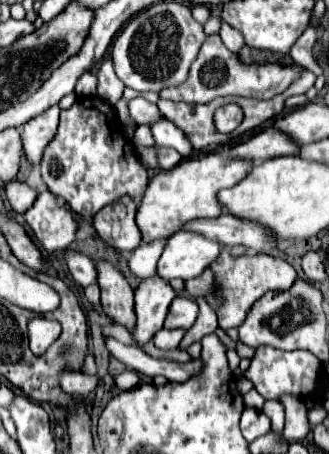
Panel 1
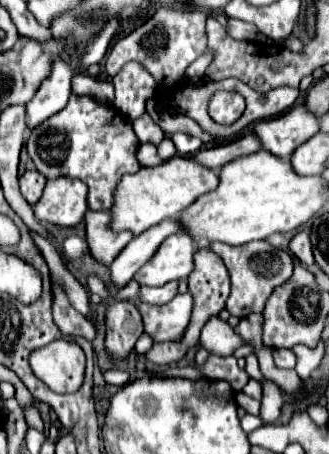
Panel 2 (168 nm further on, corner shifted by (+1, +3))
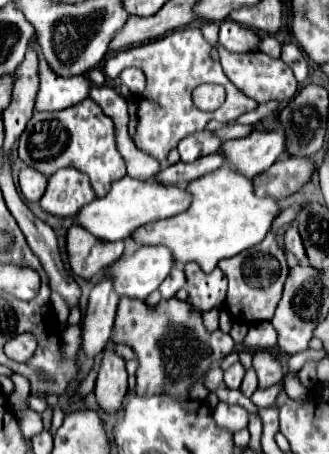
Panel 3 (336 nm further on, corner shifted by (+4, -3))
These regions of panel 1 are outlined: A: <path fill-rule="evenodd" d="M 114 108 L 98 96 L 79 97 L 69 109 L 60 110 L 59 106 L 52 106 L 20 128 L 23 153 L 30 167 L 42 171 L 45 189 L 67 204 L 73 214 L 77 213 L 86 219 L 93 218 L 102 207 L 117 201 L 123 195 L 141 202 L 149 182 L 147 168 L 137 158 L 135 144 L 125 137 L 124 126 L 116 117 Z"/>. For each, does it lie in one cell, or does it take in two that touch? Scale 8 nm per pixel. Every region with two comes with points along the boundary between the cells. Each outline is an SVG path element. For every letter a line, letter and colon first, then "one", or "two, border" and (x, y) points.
A: two, border (61, 110), (58, 114), (55, 134), (43, 151), (42, 158), (37, 167)

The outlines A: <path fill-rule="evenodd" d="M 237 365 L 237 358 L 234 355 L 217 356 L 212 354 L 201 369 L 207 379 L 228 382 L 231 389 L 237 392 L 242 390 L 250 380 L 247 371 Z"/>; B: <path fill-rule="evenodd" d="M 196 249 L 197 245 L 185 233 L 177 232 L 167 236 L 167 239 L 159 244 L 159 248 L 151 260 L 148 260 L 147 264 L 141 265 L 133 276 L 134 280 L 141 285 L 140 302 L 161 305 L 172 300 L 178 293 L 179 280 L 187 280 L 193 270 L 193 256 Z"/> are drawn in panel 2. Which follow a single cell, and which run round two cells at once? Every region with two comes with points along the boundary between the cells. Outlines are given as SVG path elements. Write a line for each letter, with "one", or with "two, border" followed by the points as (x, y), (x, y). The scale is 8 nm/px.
A: one
B: two, border (178, 281), (171, 279), (161, 285), (141, 286)

